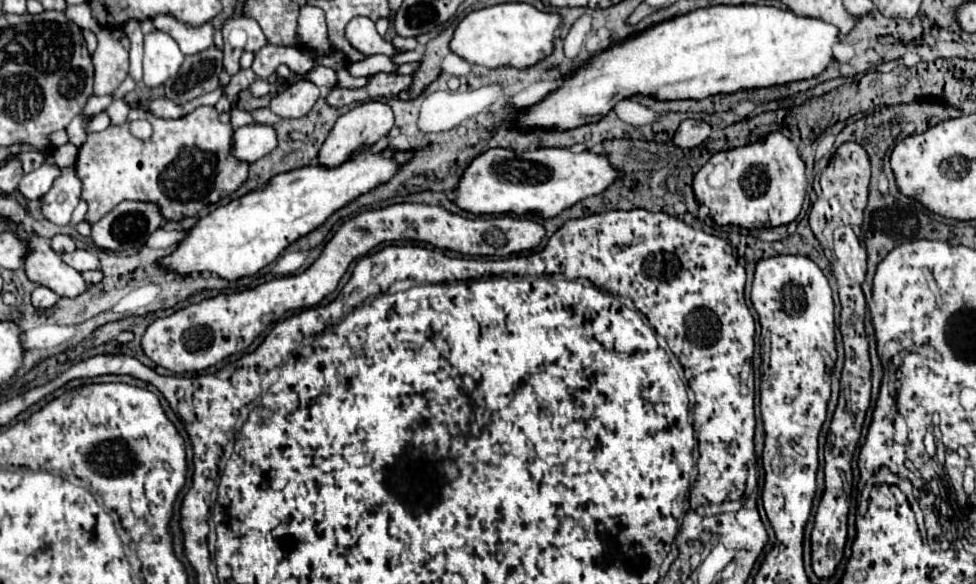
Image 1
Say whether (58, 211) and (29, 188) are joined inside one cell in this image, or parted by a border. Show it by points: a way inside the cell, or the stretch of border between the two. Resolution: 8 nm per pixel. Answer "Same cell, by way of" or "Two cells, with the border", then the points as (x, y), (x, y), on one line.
Two cells, with the border (40, 202), (42, 197), (51, 190), (55, 180), (58, 180), (63, 175), (62, 169)

